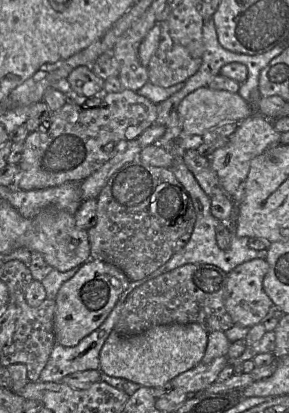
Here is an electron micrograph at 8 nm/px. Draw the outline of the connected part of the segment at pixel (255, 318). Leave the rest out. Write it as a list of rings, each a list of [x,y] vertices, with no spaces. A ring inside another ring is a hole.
[[[252,259],[227,274],[224,304],[234,324],[251,328],[263,321],[273,301],[263,288],[269,270],[266,259]]]

